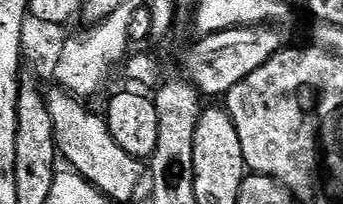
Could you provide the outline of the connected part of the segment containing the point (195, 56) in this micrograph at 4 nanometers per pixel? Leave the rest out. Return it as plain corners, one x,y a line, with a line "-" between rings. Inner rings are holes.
275,23
242,25
229,31
217,31
200,36
198,40
199,42
183,57
183,65
187,68
186,80
190,81
204,98
219,97
219,99
226,98
227,93
233,91
233,87
237,87
237,83
241,83
241,79
249,79
249,75
253,75
253,71
257,71
257,67
265,67
265,63
269,63
269,59
273,59
273,55
277,55
289,45
286,31

